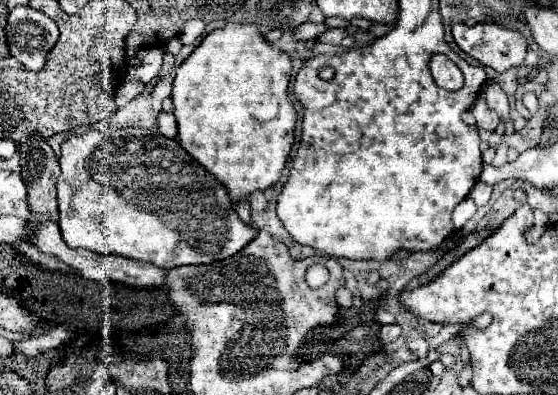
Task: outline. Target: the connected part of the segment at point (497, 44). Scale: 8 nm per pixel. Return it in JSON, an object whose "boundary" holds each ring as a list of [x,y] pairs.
{"boundary":[[[458,22],[452,24],[452,36],[466,54],[496,72],[522,66],[526,58],[526,38],[520,32],[498,24],[466,26]]]}

